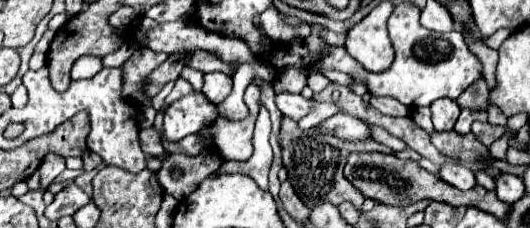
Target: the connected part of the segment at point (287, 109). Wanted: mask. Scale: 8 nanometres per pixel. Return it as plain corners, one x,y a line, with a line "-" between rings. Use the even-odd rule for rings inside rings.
280,93
280,95
276,95
276,105
278,105
278,109
280,109
286,117
290,117
290,119
294,119
294,121
300,121
302,117
306,117
314,103
316,103
314,99
306,99
306,97
302,97
302,95
292,95
292,93

